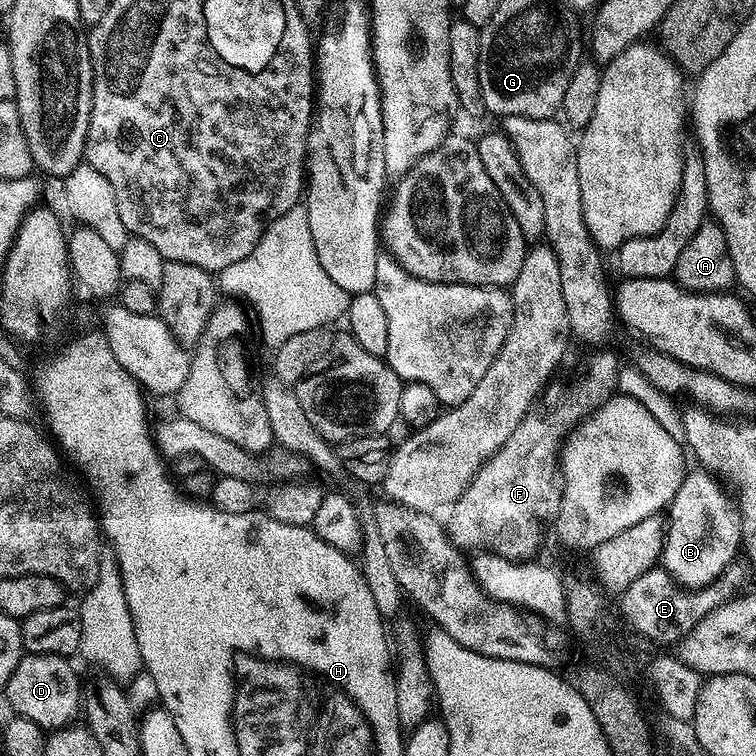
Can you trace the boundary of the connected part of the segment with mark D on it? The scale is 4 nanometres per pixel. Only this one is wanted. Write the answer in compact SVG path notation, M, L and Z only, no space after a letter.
M25 654L21 656L18 666L14 666L14 674L10 674L10 682L2 690L2 696L8 699L8 704L15 715L30 718L40 728L45 730L63 730L73 723L72 720L82 712L82 680L71 668L69 661L63 656L34 656Z

